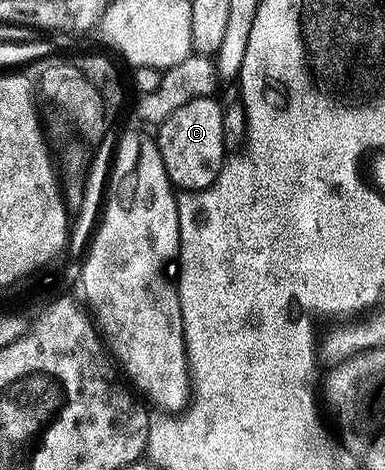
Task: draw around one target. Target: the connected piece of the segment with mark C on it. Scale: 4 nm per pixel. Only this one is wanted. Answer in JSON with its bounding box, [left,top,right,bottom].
[156,96,228,191]

